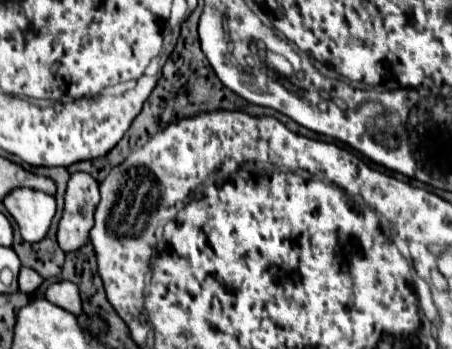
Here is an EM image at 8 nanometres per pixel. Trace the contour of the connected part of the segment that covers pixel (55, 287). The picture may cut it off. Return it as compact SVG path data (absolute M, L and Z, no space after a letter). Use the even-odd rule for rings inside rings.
M66 280L54 282L52 286L48 286L44 298L60 308L64 308L66 312L72 312L74 316L78 316L78 312L82 310L82 302L78 296L78 288Z

